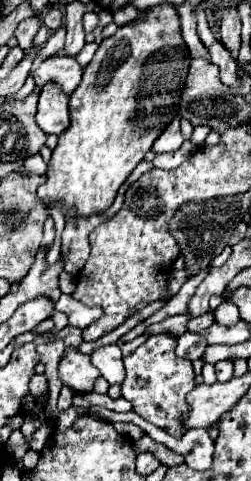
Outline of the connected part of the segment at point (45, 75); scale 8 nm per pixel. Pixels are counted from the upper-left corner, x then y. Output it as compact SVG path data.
M48 57L36 71L32 71L32 77L38 87L44 87L46 83L56 83L62 87L66 95L70 95L82 81L82 67L72 57Z

